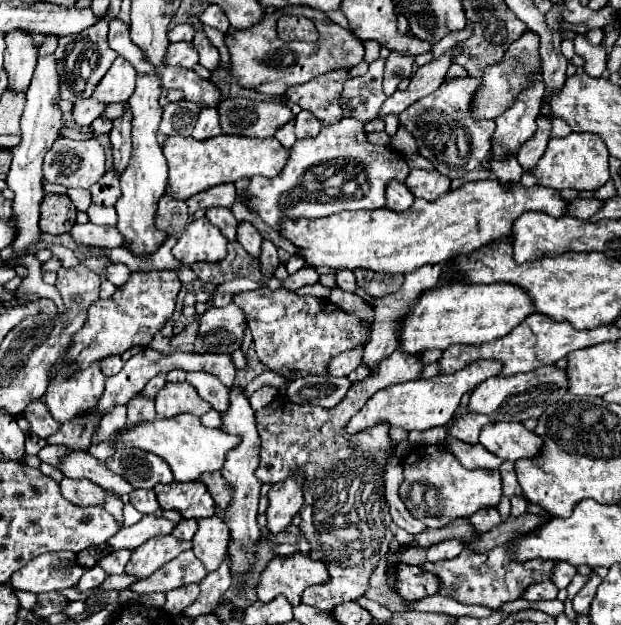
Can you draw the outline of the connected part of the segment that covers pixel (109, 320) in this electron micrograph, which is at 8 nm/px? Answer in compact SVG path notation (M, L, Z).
M136 271L130 275L128 283L118 287L112 299L102 301L98 299L88 309L86 325L74 335L70 351L66 357L54 367L50 377L70 361L76 361L80 369L86 369L92 361L100 361L106 355L120 355L132 345L148 345L152 337L160 331L166 319L174 313L176 295L182 283L178 281L176 271Z

